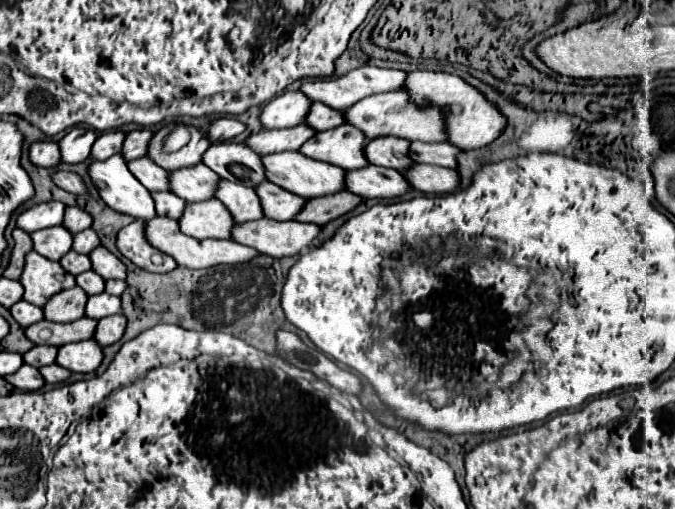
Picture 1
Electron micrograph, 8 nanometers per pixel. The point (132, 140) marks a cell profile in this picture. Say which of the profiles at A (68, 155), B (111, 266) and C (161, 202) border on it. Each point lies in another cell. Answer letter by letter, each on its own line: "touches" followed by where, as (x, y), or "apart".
A: apart
B: apart
C: apart

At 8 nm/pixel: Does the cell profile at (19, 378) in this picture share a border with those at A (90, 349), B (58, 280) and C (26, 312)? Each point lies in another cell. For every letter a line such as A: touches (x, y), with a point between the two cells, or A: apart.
A: apart
B: apart
C: apart

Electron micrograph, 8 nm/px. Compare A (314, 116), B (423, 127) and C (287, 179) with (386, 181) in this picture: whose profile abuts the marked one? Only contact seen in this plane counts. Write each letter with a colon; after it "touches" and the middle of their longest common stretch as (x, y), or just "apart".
A: apart
B: apart
C: touches (344, 180)

